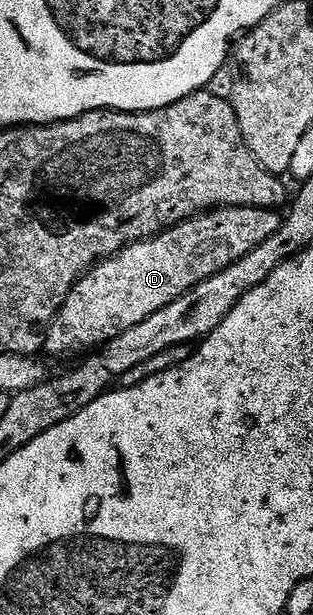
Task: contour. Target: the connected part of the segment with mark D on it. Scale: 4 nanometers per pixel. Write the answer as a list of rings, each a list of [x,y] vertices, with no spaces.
[[[224,206],[208,210],[187,218],[185,222],[177,222],[161,234],[155,234],[153,238],[143,238],[141,242],[134,242],[126,246],[117,254],[111,254],[109,258],[102,259],[88,274],[82,275],[64,300],[64,304],[58,309],[57,316],[45,331],[46,350],[50,354],[78,354],[81,350],[93,351],[101,348],[116,336],[128,332],[128,328],[136,328],[152,316],[152,312],[160,312],[172,300],[184,296],[196,284],[216,276],[224,268],[236,264],[248,252],[260,248],[264,240],[268,240],[273,234],[277,234],[282,226],[283,215],[274,208],[260,206]]]

